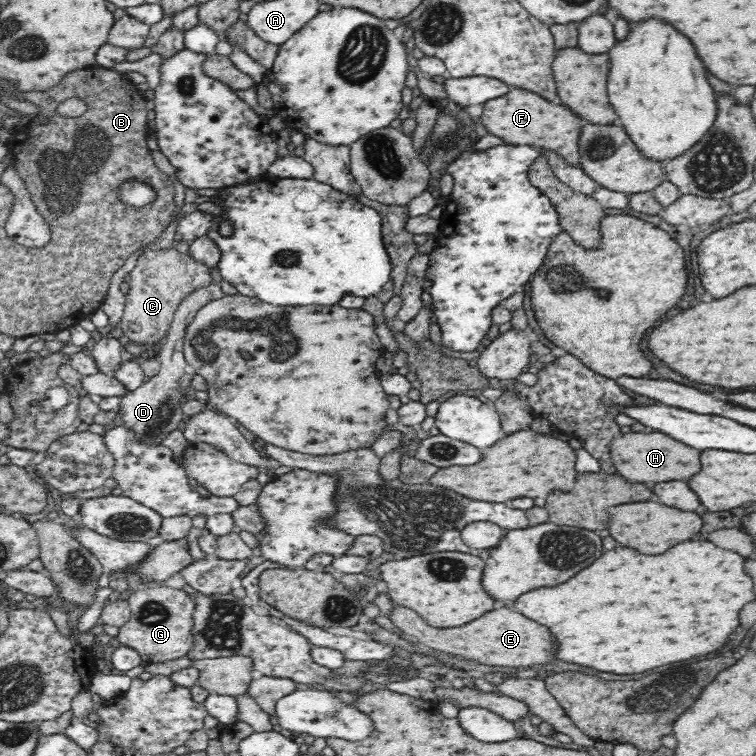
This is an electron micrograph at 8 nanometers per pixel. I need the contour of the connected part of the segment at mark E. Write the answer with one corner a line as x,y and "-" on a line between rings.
394,606
389,619
403,632
405,637
418,645
430,646
433,650
448,652
452,655
466,656
467,660
475,660
488,666
542,668
544,664
550,662
550,658
556,656
556,650
558,650
558,644
546,626
528,620
526,616
522,616
510,608
492,610
486,616
480,616
460,628
432,627
424,622
420,615
400,606

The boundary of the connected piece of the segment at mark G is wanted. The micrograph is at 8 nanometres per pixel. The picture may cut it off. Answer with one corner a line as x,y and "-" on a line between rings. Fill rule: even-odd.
153,585
138,589
127,601
131,608
130,618
119,628
113,641
134,649
144,664
158,664
186,656
186,652
192,648
192,614
195,612
195,599
183,590

